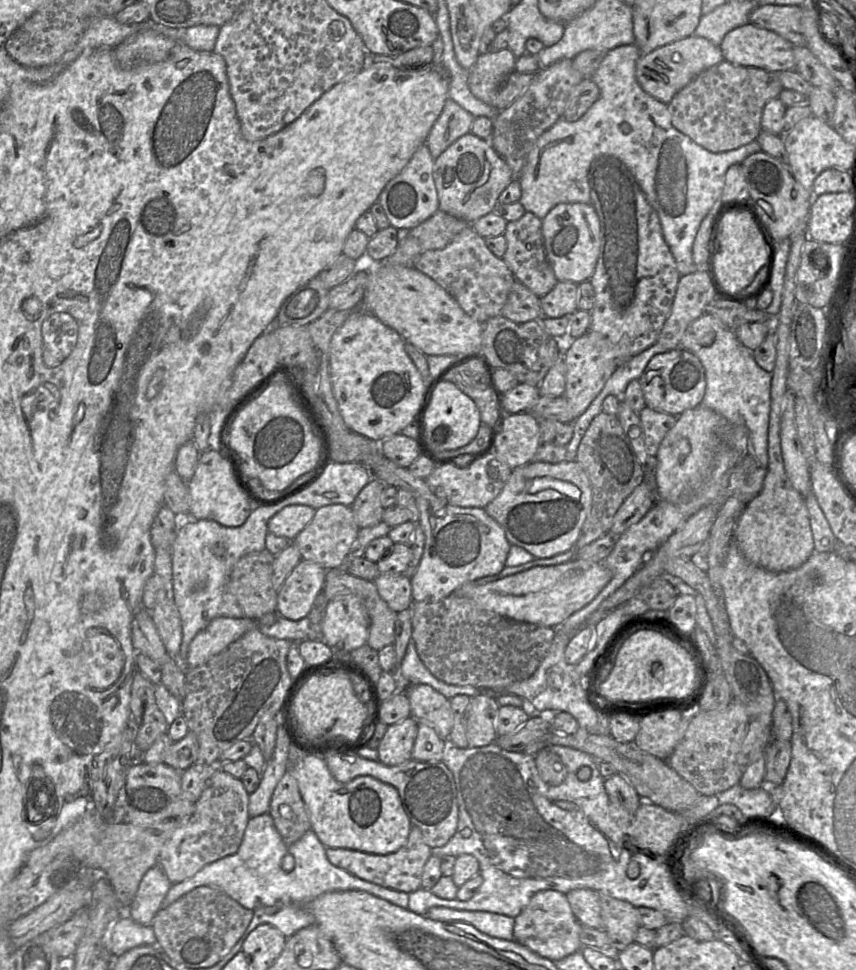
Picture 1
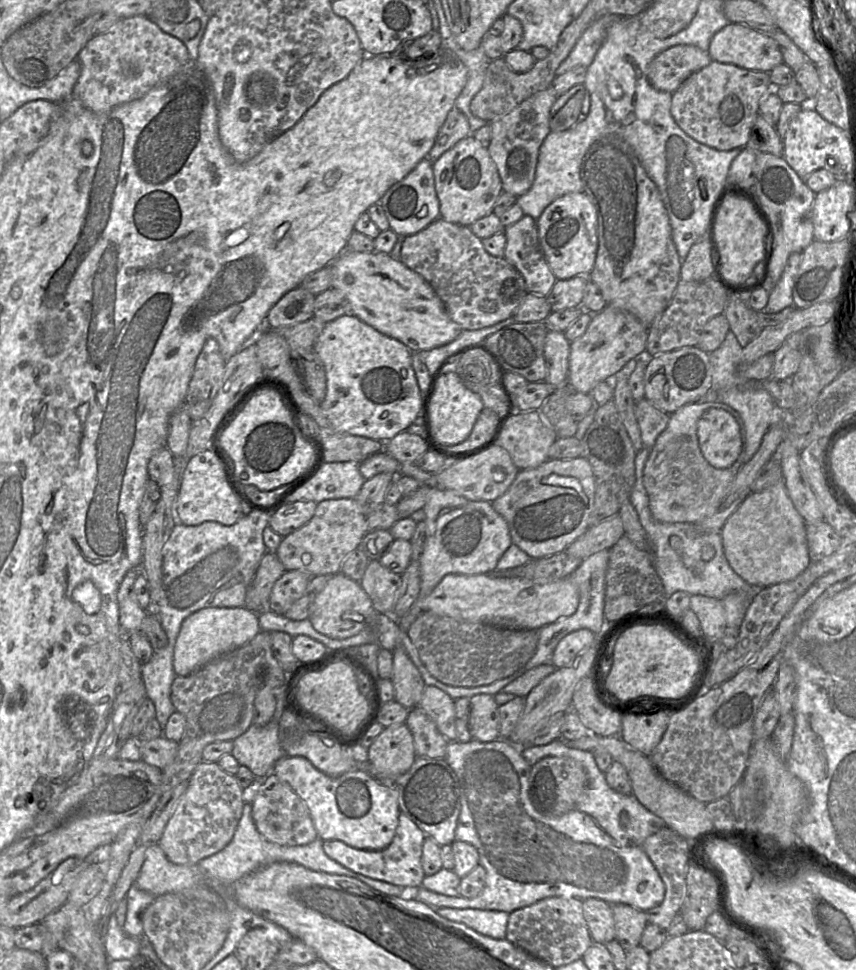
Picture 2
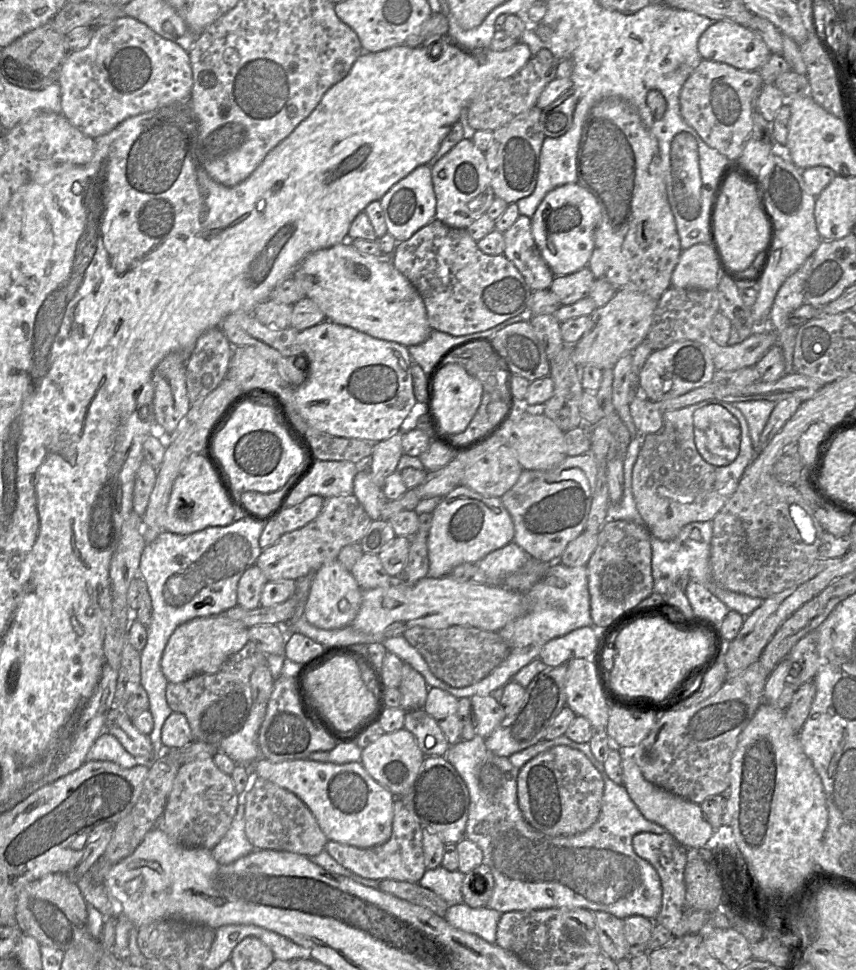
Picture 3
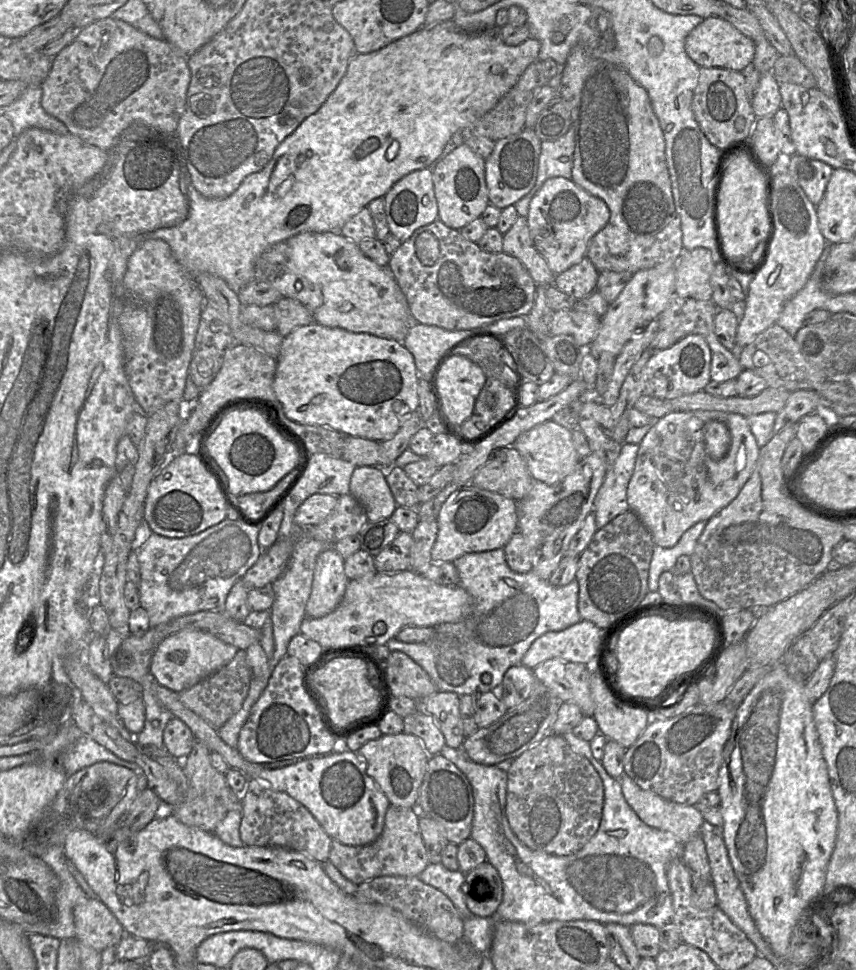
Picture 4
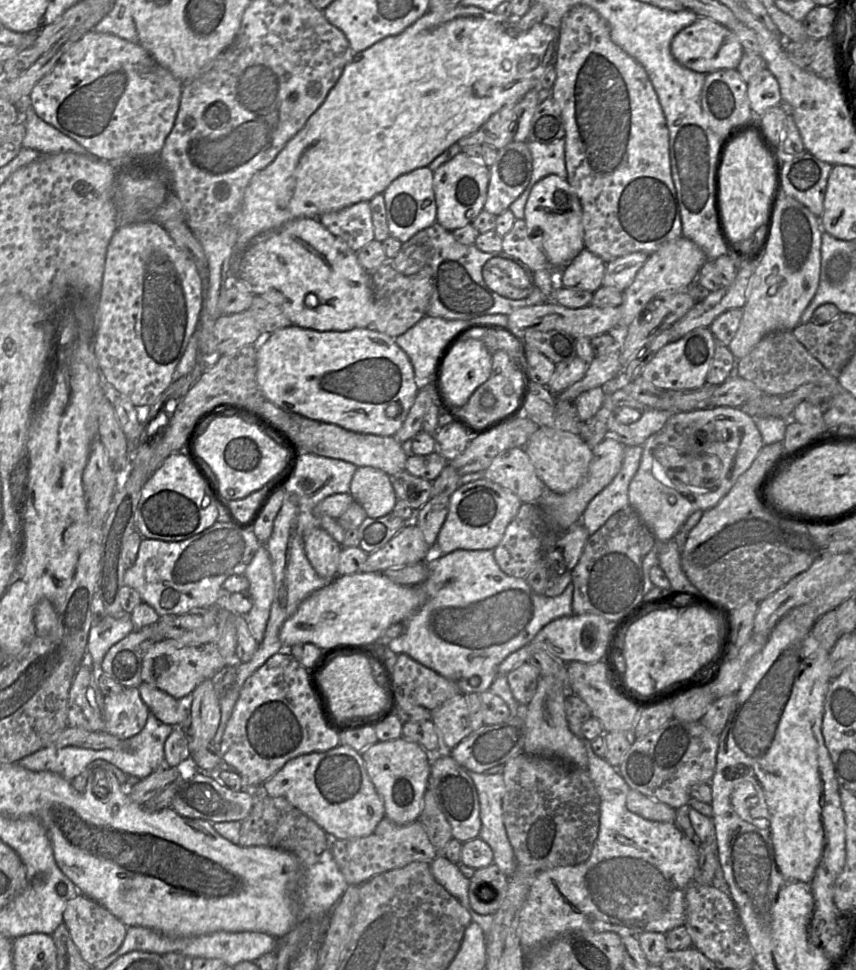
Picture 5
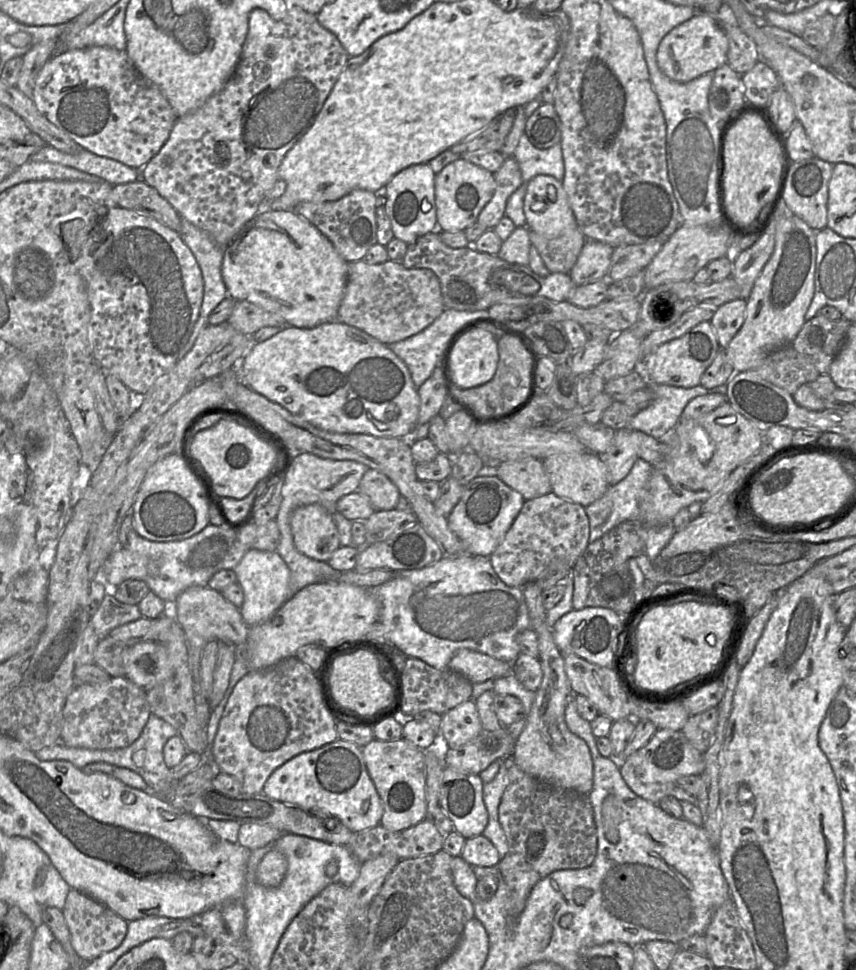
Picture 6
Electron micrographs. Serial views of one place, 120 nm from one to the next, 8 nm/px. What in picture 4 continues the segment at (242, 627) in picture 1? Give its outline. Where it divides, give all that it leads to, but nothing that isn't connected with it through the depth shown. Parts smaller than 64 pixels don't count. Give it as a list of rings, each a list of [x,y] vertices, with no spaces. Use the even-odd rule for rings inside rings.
[[[182,630],[159,644],[150,662],[150,673],[159,685],[180,693],[223,668],[238,650],[207,631]]]

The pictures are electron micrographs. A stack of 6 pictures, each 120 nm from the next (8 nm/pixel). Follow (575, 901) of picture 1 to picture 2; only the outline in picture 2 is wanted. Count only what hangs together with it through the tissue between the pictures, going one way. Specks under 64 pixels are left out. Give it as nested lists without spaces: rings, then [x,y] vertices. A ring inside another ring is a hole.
[[[595,898],[582,901],[583,913],[593,944],[604,945],[615,940],[612,905]]]

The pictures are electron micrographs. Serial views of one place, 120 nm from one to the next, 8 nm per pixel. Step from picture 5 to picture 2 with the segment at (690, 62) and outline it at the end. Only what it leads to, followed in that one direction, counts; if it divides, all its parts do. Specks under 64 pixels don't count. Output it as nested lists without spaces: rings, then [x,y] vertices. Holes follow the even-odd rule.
[[[729,23],[712,38],[708,53],[713,61],[769,73],[783,62],[772,36],[738,23]]]

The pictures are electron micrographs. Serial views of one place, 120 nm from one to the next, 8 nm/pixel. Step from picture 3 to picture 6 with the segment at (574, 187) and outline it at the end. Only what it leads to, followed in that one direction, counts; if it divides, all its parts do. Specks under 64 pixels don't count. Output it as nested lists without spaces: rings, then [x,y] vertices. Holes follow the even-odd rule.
[[[539,174],[529,181],[523,200],[523,210],[526,227],[546,238],[559,237],[567,229],[578,226],[562,182],[551,175]]]

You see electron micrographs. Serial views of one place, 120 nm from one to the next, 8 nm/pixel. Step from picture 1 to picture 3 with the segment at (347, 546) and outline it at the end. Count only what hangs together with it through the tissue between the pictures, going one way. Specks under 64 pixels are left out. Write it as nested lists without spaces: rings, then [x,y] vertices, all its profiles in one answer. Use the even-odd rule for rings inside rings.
[[[352,494],[326,498],[318,516],[302,528],[282,534],[273,545],[262,550],[256,565],[268,581],[296,580],[313,575],[324,564],[336,560],[346,545],[360,542],[372,520]]]

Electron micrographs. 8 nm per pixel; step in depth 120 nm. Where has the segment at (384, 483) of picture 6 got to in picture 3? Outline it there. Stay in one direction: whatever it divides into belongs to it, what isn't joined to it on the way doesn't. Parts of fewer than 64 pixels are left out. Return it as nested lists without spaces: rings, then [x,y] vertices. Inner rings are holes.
[[[362,469],[355,475],[353,495],[358,499],[372,521],[381,519],[381,511],[387,500],[383,494],[383,489],[372,481],[368,469]]]

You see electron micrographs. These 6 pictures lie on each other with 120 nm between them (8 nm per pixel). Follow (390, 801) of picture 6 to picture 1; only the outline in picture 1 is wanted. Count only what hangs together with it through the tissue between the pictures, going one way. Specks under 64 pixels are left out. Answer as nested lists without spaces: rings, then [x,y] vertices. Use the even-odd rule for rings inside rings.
[[[409,717],[389,725],[377,748],[378,761],[386,766],[396,766],[412,759],[418,723],[414,717]]]

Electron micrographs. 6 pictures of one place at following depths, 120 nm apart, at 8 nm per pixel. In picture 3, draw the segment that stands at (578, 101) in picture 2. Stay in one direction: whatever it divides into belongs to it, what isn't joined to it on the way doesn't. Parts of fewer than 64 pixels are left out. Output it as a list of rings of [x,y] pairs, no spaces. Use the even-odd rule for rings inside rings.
[[[570,88],[542,110],[539,123],[545,137],[557,138],[570,129],[576,103],[575,89]]]

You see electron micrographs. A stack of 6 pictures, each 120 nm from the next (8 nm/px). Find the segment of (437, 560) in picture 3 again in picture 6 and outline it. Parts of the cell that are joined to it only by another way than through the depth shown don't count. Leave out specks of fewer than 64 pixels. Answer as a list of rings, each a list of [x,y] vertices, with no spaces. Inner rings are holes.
[[[477,476],[471,480],[448,516],[448,526],[464,543],[466,553],[489,557],[503,541],[524,505],[523,496],[498,476]]]

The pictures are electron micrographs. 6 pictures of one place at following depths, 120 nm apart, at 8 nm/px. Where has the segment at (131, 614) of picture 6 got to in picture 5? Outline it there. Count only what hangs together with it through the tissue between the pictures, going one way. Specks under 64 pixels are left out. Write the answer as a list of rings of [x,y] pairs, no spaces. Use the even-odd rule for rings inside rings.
[[[106,615],[100,623],[92,625],[88,636],[87,652],[93,665],[99,669],[110,647],[134,630],[131,615],[125,615],[122,618]]]

